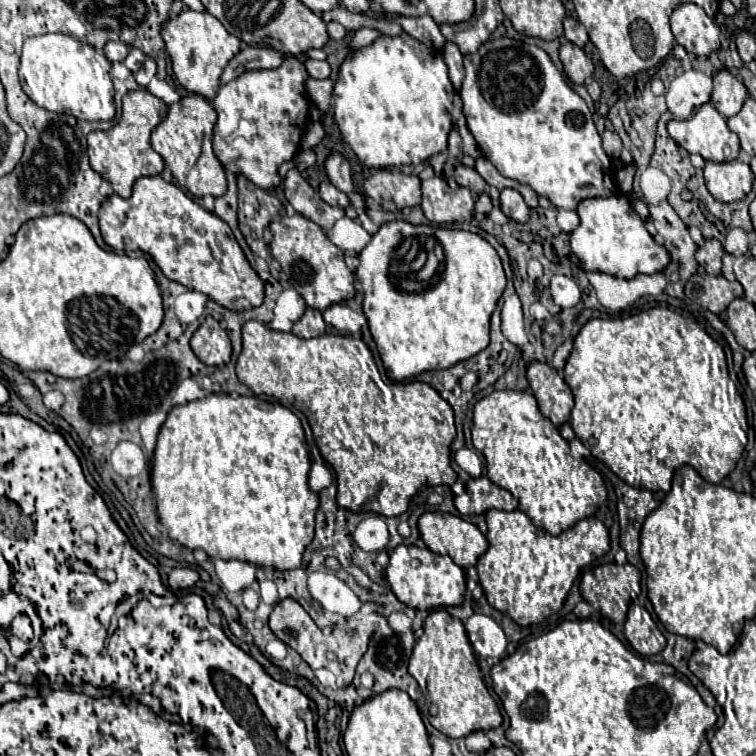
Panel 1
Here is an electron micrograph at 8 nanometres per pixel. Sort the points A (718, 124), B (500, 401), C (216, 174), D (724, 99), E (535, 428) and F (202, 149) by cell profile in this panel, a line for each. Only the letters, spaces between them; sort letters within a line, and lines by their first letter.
A
B E
C F
D

